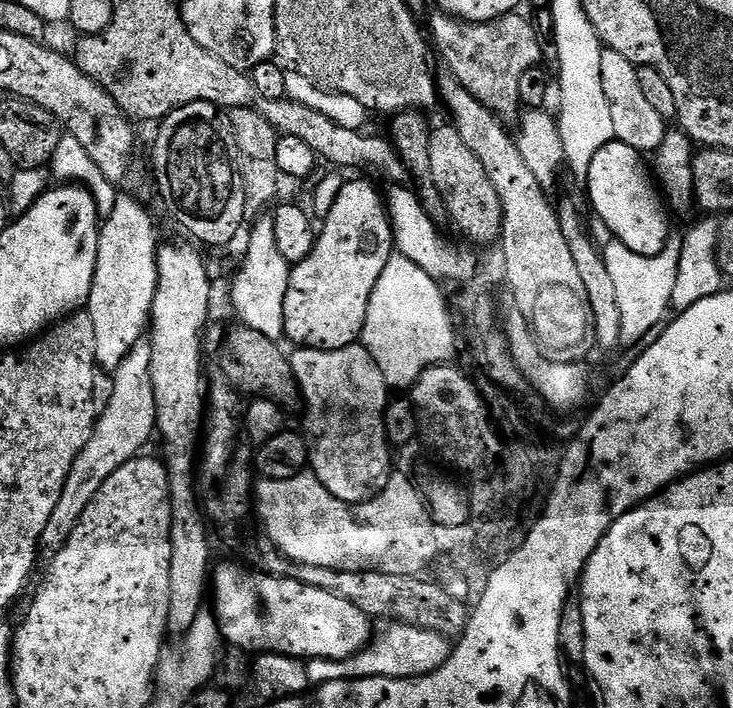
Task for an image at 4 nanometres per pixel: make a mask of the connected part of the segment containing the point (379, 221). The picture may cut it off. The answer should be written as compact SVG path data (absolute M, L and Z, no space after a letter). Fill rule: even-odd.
M349 179L342 186L334 206L330 207L328 216L319 225L313 248L301 261L291 265L285 296L285 337L292 339L293 345L318 350L342 350L357 343L366 322L371 295L393 255L392 226L385 197L370 181Z

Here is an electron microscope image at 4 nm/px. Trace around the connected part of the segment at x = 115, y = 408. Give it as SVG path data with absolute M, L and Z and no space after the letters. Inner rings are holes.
M147 339L139 342L122 358L116 371L111 373L112 393L106 408L102 410L92 425L92 436L86 446L74 458L62 494L58 494L58 506L42 530L41 545L59 546L67 542L74 526L82 518L86 506L98 494L102 482L114 470L118 470L127 460L135 460L145 451L144 443L153 439L156 424L156 403L153 402L152 383L150 382L150 346Z

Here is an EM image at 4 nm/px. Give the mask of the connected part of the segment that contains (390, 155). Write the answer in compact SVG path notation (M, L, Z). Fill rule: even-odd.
M290 99L260 100L258 111L267 118L270 126L276 128L280 136L297 136L314 150L321 161L329 160L330 165L340 170L346 168L373 168L376 172L384 172L393 185L403 185L409 179L406 166L392 145L391 139L380 136L367 136L364 130L346 130L346 126L338 126L326 114L318 114L318 110L310 110L310 106L302 106Z

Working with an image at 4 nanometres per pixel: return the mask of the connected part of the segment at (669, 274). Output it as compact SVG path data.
M680 234L670 235L665 248L653 257L635 253L615 238L609 241L608 245L603 245L602 251L606 268L614 281L618 307L622 313L620 348L626 350L634 347L639 340L647 341L669 319L674 282L678 282L678 258L682 258L684 238Z

